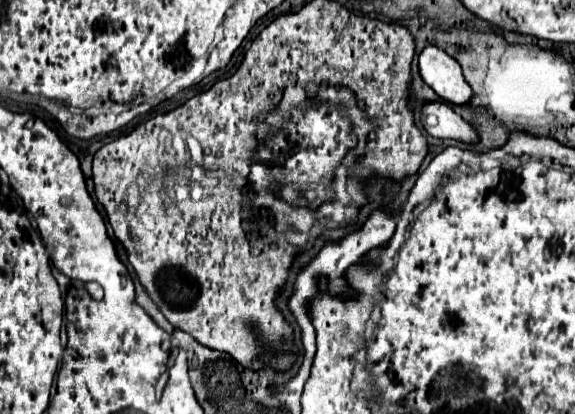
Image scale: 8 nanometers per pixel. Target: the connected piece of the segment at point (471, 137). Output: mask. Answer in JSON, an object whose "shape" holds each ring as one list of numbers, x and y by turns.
{"shape":[[432,102,432,104,424,104,422,110,422,118,424,118,424,130,434,136,434,138,442,138,442,140,458,140,464,144,476,144,478,132,464,122,448,104,444,102]]}

